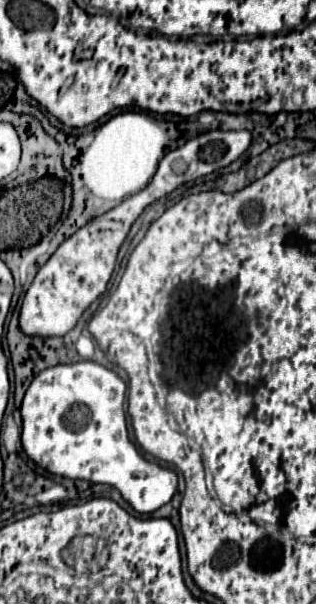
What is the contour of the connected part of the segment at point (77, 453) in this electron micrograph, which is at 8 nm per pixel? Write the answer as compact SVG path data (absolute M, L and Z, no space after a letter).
M98 362L60 364L40 372L22 400L24 452L52 474L112 484L140 514L150 514L168 504L176 492L174 470L146 460L128 438L124 380Z

